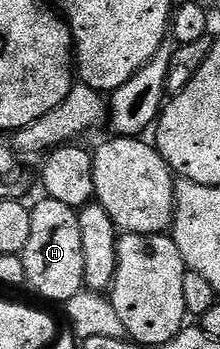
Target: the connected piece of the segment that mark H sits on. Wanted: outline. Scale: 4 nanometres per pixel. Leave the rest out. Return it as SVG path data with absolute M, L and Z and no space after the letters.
M39 197L38 203L33 203L30 215L32 216L32 233L28 235L28 244L20 256L24 264L26 281L29 289L34 289L42 298L50 302L65 304L72 300L72 296L83 293L86 281L84 280L84 240L80 240L80 220L78 210L68 204L60 204L60 200Z

